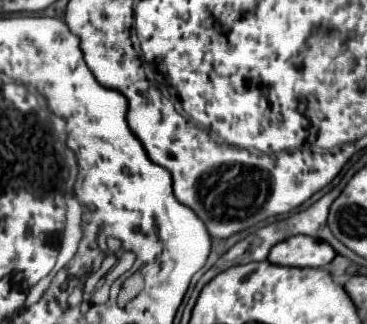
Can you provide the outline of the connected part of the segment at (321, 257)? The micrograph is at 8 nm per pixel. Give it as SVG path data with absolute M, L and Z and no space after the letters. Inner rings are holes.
M297 235L277 243L269 253L269 261L287 267L325 267L335 255L337 253L329 243L307 235Z

